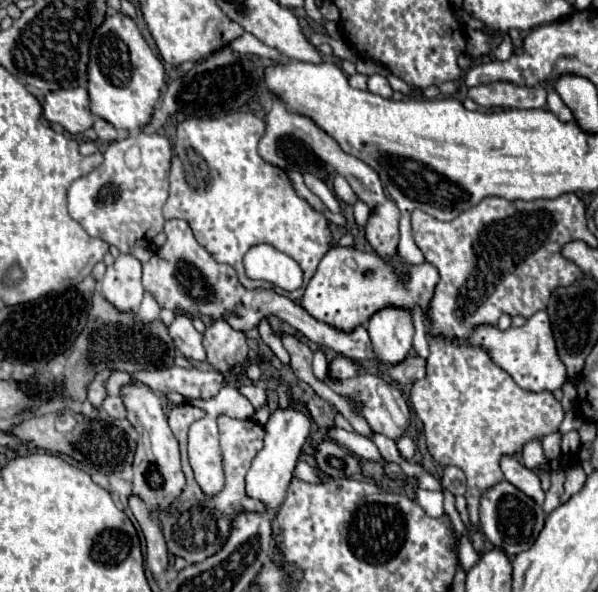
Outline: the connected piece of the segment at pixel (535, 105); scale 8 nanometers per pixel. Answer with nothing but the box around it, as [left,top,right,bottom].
[468,83,548,109]

